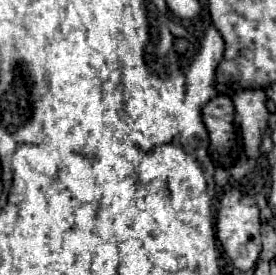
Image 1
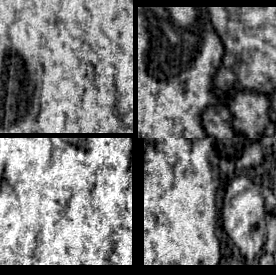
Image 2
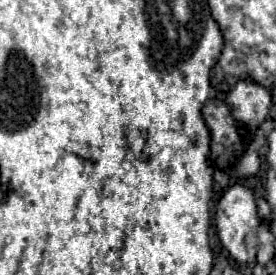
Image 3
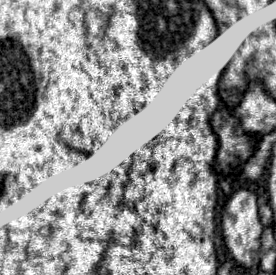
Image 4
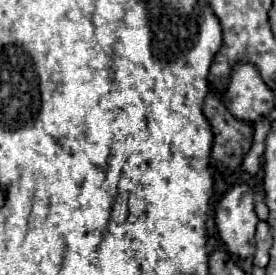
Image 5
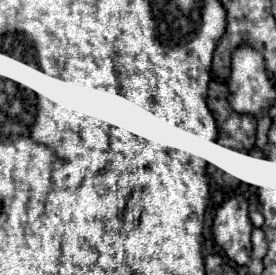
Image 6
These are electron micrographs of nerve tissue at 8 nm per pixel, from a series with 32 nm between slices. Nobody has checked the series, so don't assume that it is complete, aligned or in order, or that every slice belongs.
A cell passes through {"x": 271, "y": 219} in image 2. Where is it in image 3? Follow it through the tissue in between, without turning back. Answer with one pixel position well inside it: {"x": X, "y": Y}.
{"x": 267, "y": 239}

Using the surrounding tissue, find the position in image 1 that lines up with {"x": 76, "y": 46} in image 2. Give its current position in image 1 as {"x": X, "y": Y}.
{"x": 82, "y": 51}

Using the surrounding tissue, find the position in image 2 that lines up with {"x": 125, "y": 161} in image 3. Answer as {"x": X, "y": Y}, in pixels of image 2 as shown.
{"x": 118, "y": 150}

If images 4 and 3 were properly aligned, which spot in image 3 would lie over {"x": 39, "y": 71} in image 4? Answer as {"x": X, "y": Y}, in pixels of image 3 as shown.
{"x": 45, "y": 78}

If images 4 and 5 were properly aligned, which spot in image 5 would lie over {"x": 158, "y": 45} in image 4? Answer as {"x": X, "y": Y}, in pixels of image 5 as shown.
{"x": 167, "y": 57}

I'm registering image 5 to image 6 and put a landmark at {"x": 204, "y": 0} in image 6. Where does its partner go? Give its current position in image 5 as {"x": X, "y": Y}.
{"x": 200, "y": 10}

